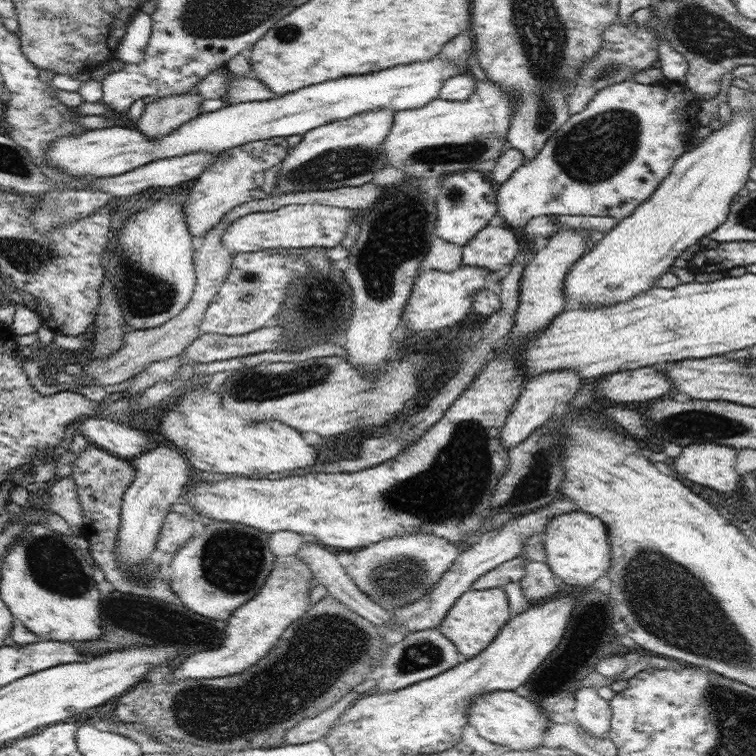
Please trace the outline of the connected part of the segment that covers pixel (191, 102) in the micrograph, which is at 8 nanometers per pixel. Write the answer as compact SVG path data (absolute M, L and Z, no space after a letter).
M193 91L146 103L142 116L137 120L137 129L150 141L172 135L174 130L201 113L202 100L204 98Z

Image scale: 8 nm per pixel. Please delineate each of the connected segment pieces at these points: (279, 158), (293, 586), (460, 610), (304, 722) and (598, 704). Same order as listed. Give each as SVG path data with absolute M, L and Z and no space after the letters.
M286 138L258 140L226 149L214 164L201 172L188 194L188 200L182 203L188 230L194 239L198 242L232 207L274 192L278 184L278 172L289 150Z
M297 554L276 557L275 562L258 594L232 613L220 647L187 656L180 666L173 669L174 680L220 678L250 668L260 658L264 658L272 646L276 646L276 642L292 622L307 613L311 606L309 594L313 576L310 567Z
M502 587L464 592L450 608L446 618L439 625L438 630L458 648L458 652L467 659L480 654L500 633L509 622L509 600Z
M352 689L346 696L336 701L334 705L322 711L314 718L302 719L286 734L286 743L302 744L313 740L324 739L329 730L336 724L337 718L350 707L360 694Z
M580 686L574 694L573 723L581 726L592 738L607 737L611 728L611 708L596 687Z

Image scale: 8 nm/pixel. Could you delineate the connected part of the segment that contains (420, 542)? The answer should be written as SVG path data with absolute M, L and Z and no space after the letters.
M406 532L402 536L394 536L361 548L354 554L356 558L346 570L364 594L394 613L394 610L410 606L412 602L424 598L438 586L444 572L461 556L458 547L432 532Z

